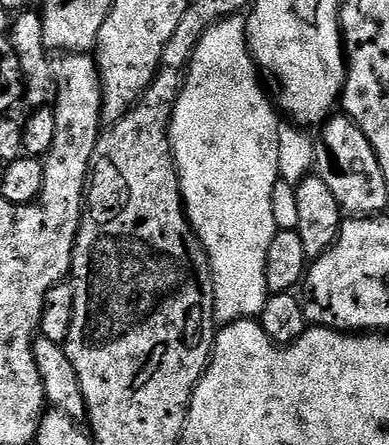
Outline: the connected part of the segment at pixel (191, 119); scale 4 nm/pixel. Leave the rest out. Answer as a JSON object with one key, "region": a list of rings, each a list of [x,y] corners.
{"region":[[[239,17],[223,19],[214,23],[197,41],[185,72],[183,89],[171,114],[171,151],[179,171],[183,206],[211,263],[215,321],[219,325],[237,319],[255,319],[261,309],[265,309],[269,294],[265,285],[265,257],[269,257],[269,244],[277,230],[273,221],[273,189],[281,182],[278,169],[281,121],[280,112],[272,96],[271,99],[267,96],[259,75],[260,68],[247,43],[246,22]]]}

